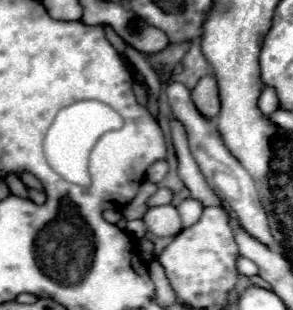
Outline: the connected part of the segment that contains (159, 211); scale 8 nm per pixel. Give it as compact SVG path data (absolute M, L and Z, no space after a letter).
M170 204L148 208L142 220L146 224L148 234L178 234L182 230L180 214Z

